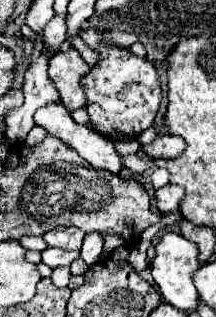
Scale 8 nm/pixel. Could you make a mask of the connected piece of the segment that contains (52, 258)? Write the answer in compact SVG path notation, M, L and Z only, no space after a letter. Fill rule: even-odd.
M45 248L41 256L47 266L57 268L57 266L69 266L77 258L77 252L65 252L61 248Z

